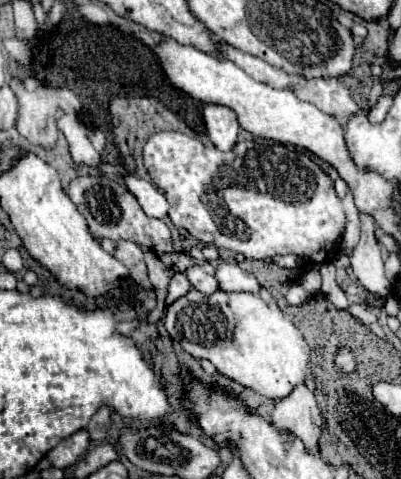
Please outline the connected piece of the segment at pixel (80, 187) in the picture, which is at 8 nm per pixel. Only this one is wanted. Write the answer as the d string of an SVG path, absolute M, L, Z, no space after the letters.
M96 175L96 177L76 177L70 181L68 187L68 197L72 199L72 203L78 207L78 211L84 215L88 229L94 237L106 237L106 239L128 239L134 241L138 245L150 247L154 253L164 253L164 251L172 251L172 243L170 243L170 229L158 221L158 219L150 219L138 199L126 189L126 185L116 183L104 175Z

